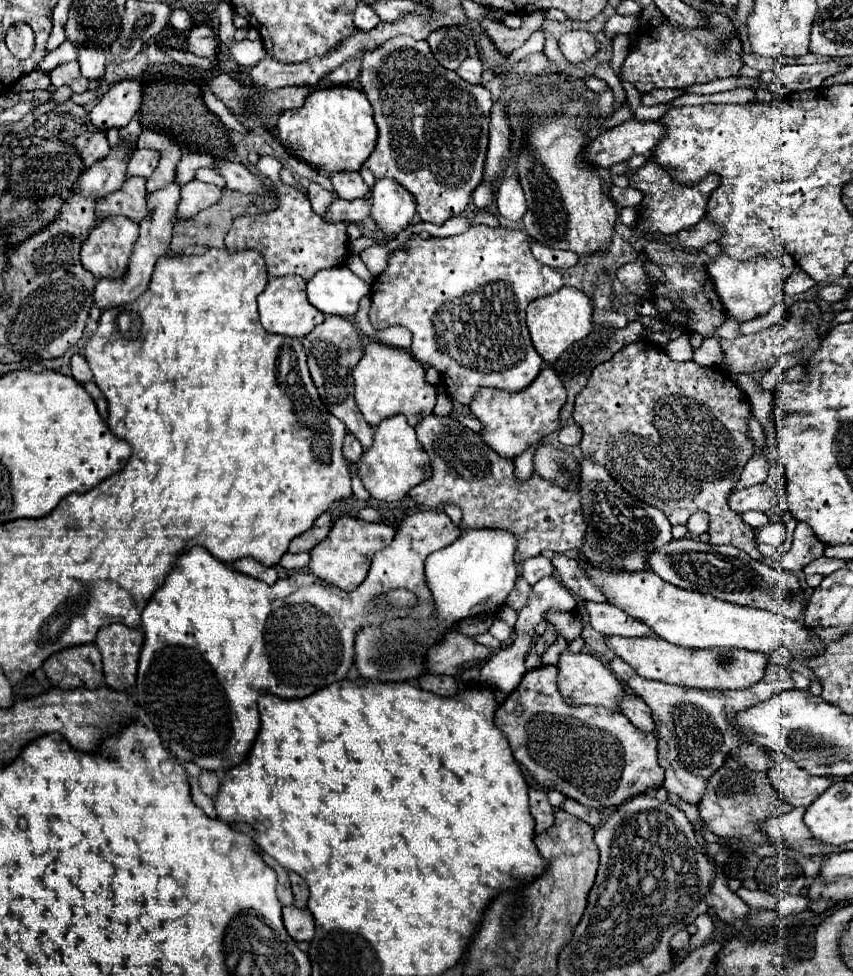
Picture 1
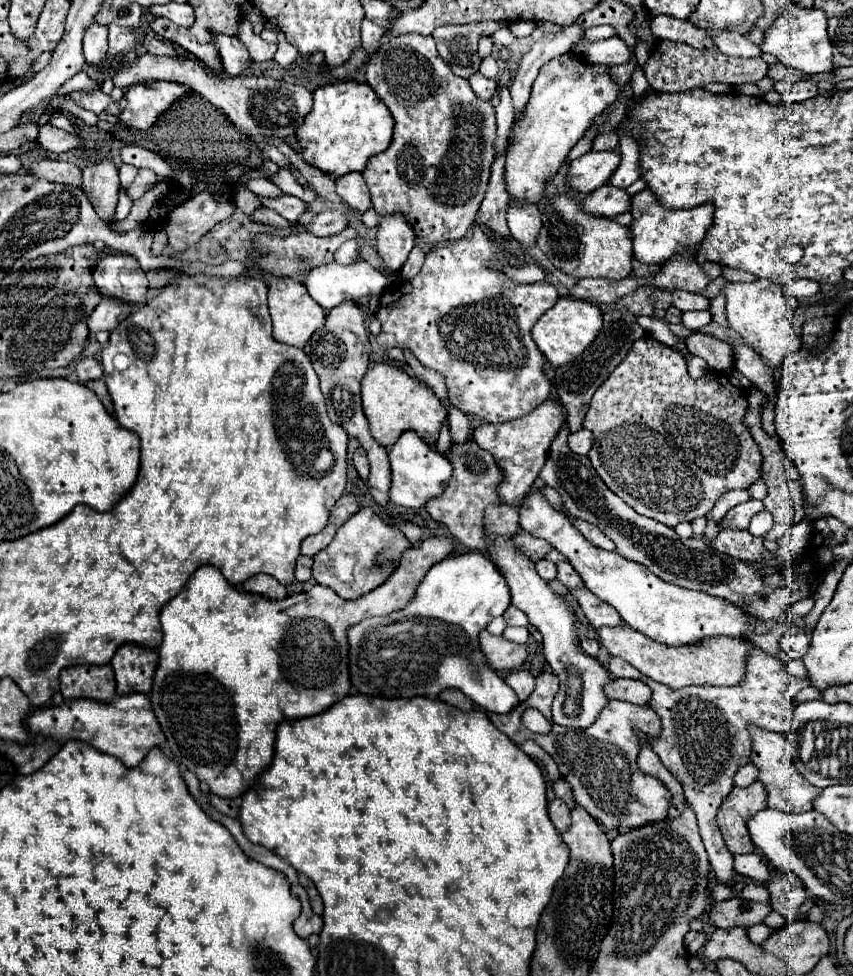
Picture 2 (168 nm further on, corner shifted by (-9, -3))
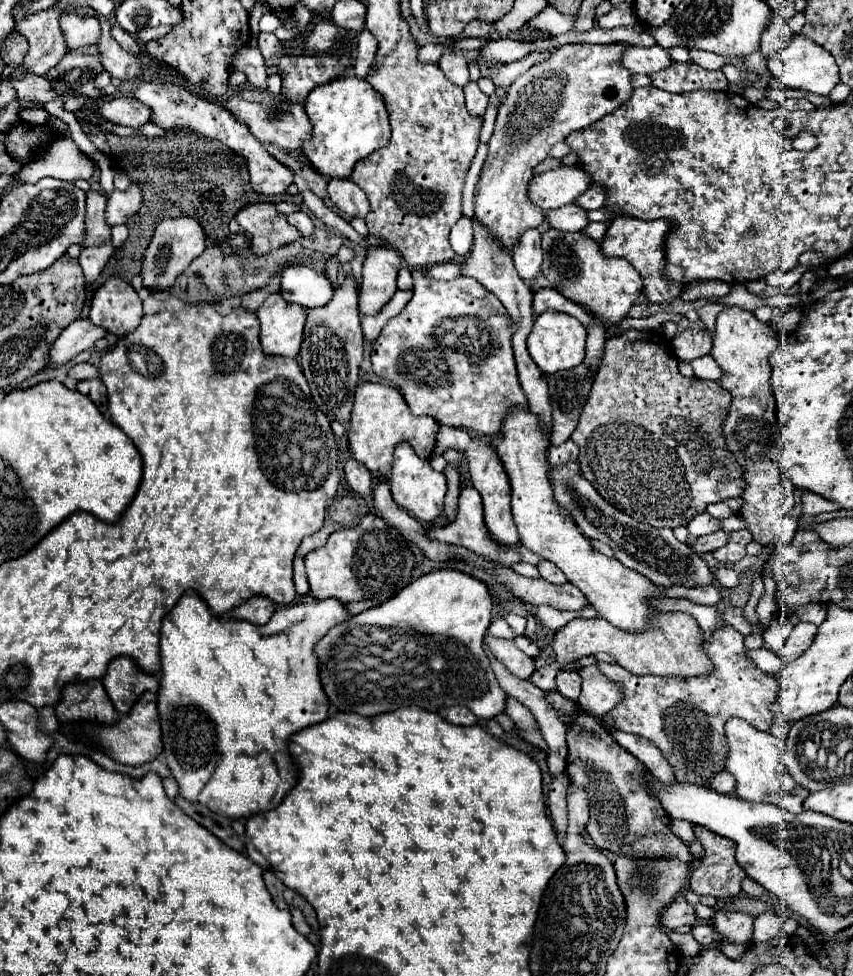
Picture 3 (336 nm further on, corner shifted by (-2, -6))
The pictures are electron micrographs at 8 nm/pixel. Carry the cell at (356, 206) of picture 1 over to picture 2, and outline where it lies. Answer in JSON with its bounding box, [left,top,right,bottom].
[308,209,348,237]

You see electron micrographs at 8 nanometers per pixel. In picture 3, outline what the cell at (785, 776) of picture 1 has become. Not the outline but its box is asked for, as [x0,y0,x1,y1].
[725,718,809,814]

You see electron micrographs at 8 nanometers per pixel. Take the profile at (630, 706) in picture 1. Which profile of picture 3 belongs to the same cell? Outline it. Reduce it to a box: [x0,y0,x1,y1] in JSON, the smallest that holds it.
[577,666,621,716]

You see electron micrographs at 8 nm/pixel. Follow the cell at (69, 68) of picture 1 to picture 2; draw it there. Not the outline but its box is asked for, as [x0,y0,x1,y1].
[74,89,110,113]

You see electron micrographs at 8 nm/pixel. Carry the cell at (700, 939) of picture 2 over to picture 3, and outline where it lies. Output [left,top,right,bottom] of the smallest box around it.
[691,922,721,946]

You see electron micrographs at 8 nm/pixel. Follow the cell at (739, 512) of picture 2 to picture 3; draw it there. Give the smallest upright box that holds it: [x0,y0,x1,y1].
[689,530,729,556]

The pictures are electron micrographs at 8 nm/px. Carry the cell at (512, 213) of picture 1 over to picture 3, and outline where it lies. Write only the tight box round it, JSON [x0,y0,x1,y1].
[513,230,541,280]

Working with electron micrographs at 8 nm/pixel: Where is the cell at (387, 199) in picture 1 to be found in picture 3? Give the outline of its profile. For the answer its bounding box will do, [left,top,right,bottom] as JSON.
[359,248,401,316]

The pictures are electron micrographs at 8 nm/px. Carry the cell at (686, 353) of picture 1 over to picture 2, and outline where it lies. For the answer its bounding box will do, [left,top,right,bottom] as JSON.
[686,333,734,371]

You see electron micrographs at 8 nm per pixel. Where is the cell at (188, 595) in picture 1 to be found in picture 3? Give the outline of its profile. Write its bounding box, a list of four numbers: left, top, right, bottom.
[157,592,351,820]

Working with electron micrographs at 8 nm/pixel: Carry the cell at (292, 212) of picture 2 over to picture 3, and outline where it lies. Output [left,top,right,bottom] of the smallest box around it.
[287,212,315,238]

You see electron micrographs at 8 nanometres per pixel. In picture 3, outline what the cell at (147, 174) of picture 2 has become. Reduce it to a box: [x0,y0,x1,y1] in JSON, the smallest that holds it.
[105,184,141,226]

